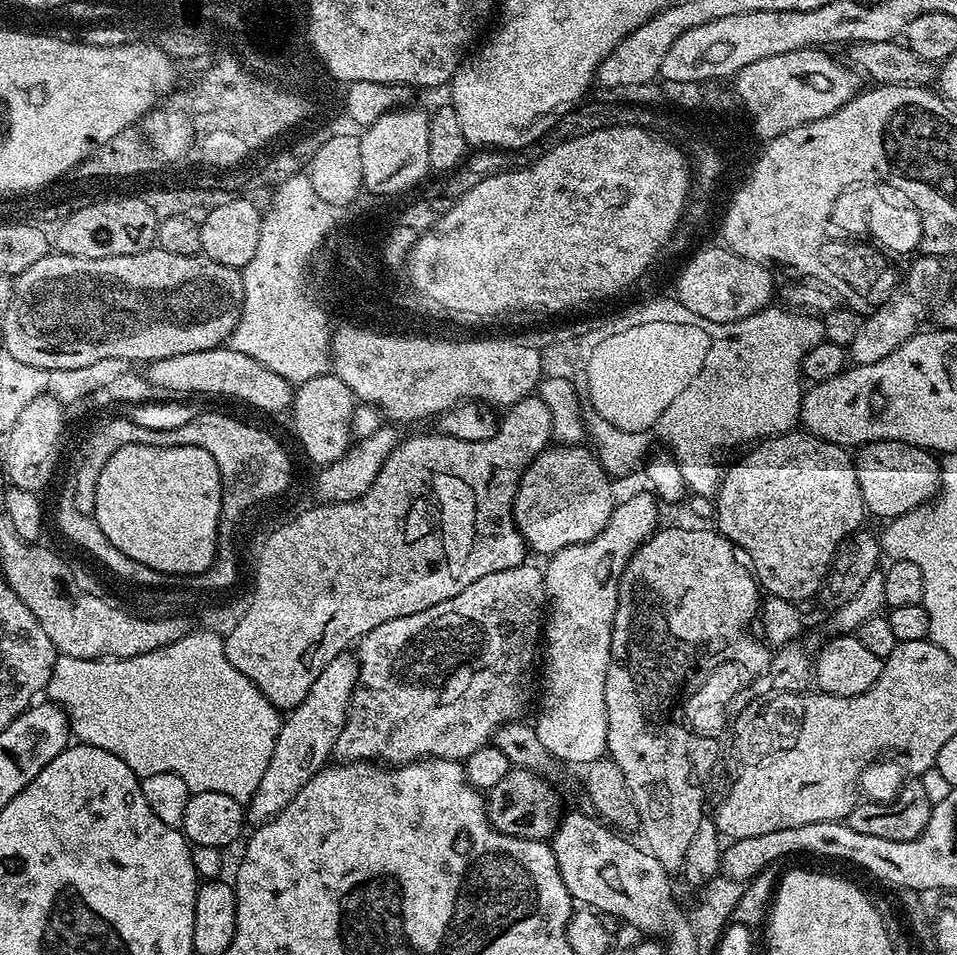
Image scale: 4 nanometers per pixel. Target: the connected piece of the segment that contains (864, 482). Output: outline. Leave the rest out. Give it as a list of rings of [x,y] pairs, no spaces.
[[[879,440],[878,442],[870,442],[863,445],[855,453],[854,463],[865,509],[871,515],[873,512],[874,515],[881,516],[881,521],[884,522],[929,503],[936,493],[940,491],[940,460],[927,448],[910,446],[909,444],[894,442],[893,440]]]

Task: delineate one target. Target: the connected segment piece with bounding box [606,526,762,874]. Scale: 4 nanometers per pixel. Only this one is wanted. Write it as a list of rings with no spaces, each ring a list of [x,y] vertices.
[[[675,526],[668,528],[661,527],[652,533],[647,542],[630,558],[626,570],[620,579],[620,589],[618,590],[618,606],[614,610],[614,622],[612,623],[612,637],[610,638],[610,662],[609,669],[606,670],[606,718],[608,719],[608,751],[607,755],[622,770],[622,778],[626,778],[626,786],[632,795],[634,806],[638,810],[640,819],[639,831],[644,832],[643,843],[646,850],[670,874],[676,874],[684,867],[684,859],[690,842],[693,841],[694,834],[698,831],[698,824],[706,816],[704,810],[704,783],[709,783],[712,767],[718,755],[718,744],[710,737],[700,737],[698,734],[685,726],[679,719],[672,720],[672,715],[677,715],[678,705],[685,695],[684,687],[688,684],[688,679],[692,676],[692,671],[696,668],[696,663],[703,656],[708,656],[709,669],[716,668],[724,661],[731,661],[736,658],[739,652],[748,652],[752,644],[748,641],[748,627],[752,623],[757,623],[762,607],[762,589],[756,583],[755,575],[747,563],[738,555],[729,537],[722,535],[719,530],[684,530]]]

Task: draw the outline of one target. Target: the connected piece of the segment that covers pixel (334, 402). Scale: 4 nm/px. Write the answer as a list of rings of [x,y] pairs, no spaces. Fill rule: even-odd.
[[[334,372],[315,376],[295,387],[290,417],[305,454],[316,466],[336,461],[348,452],[352,444],[351,424],[355,405],[353,392]]]

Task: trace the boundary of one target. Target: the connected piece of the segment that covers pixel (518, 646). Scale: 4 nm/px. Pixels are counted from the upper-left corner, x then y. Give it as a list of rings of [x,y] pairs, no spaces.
[[[525,562],[514,566],[510,570],[498,570],[494,574],[486,574],[486,578],[478,578],[478,582],[470,582],[470,586],[466,586],[466,590],[462,590],[462,594],[454,594],[454,598],[450,598],[446,602],[438,602],[438,606],[430,606],[430,610],[422,610],[418,614],[410,614],[406,618],[394,618],[394,622],[382,622],[382,626],[374,626],[374,630],[370,630],[370,634],[366,634],[358,641],[358,659],[360,661],[360,683],[357,684],[356,689],[352,691],[352,705],[348,708],[348,717],[346,718],[346,726],[342,730],[342,734],[338,734],[338,742],[336,743],[335,755],[341,761],[347,762],[350,760],[367,760],[369,762],[383,762],[388,766],[395,766],[398,764],[410,764],[413,760],[426,760],[433,756],[438,758],[446,758],[447,760],[458,760],[464,762],[468,756],[474,754],[480,747],[487,745],[489,741],[495,737],[497,731],[504,725],[512,722],[519,721],[524,715],[523,712],[527,710],[528,703],[533,703],[534,694],[532,698],[532,667],[537,667],[538,652],[536,656],[536,647],[538,649],[542,644],[542,625],[546,619],[546,601],[548,595],[544,589],[544,569],[538,563],[531,564]]]

